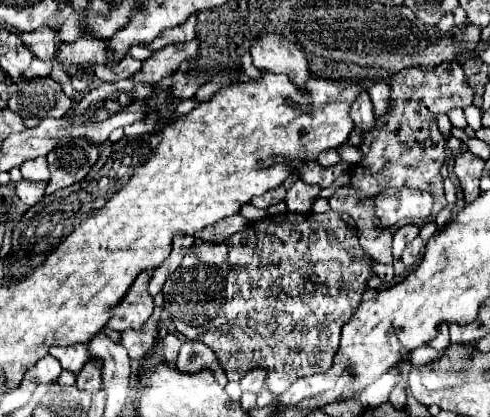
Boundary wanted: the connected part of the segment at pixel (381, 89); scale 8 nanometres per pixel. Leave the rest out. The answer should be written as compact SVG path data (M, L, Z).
M377 80L371 88L369 88L369 96L375 108L375 114L381 116L383 108L389 108L389 84L385 80Z

